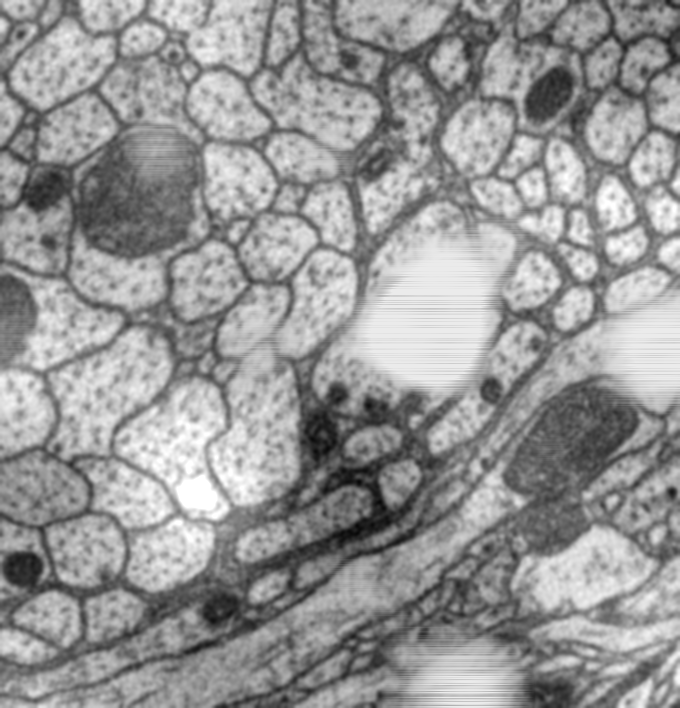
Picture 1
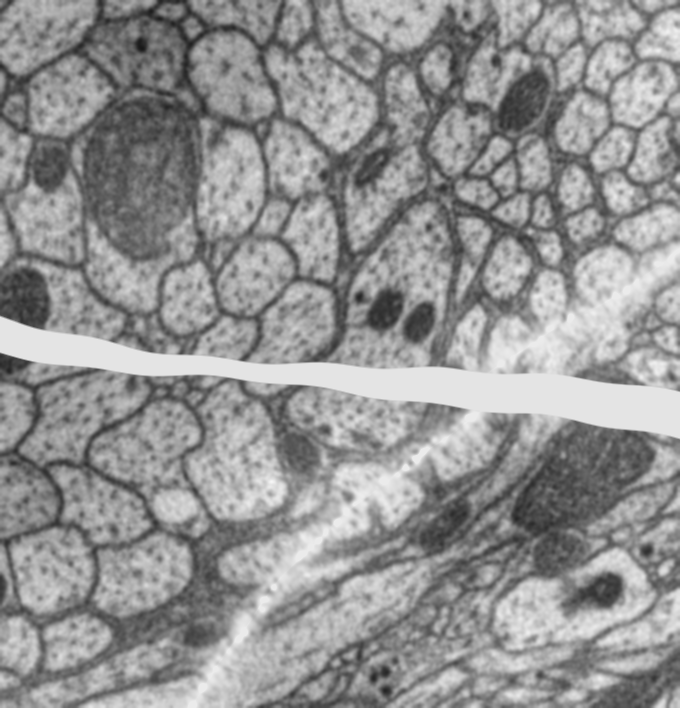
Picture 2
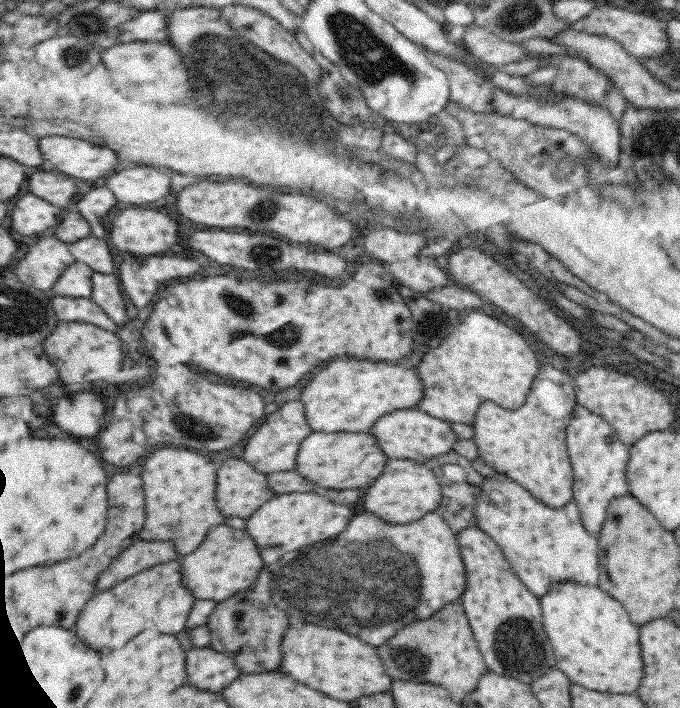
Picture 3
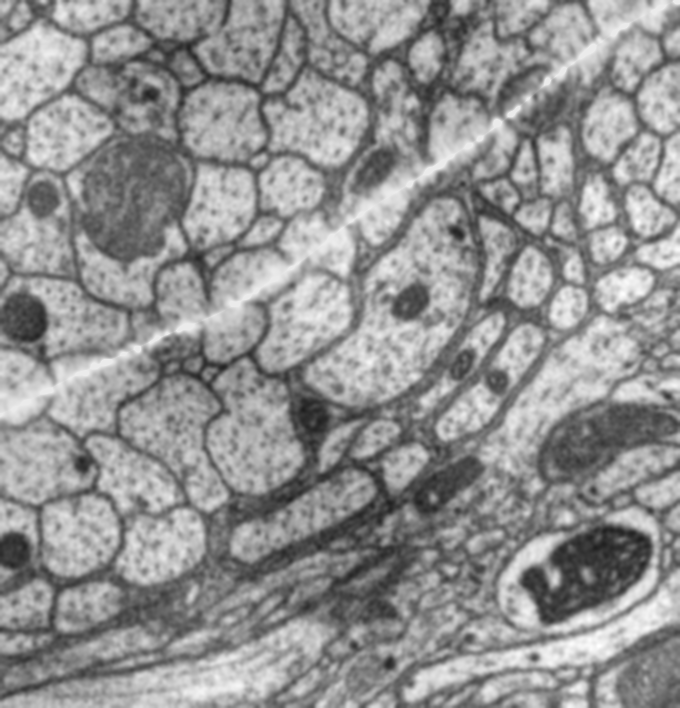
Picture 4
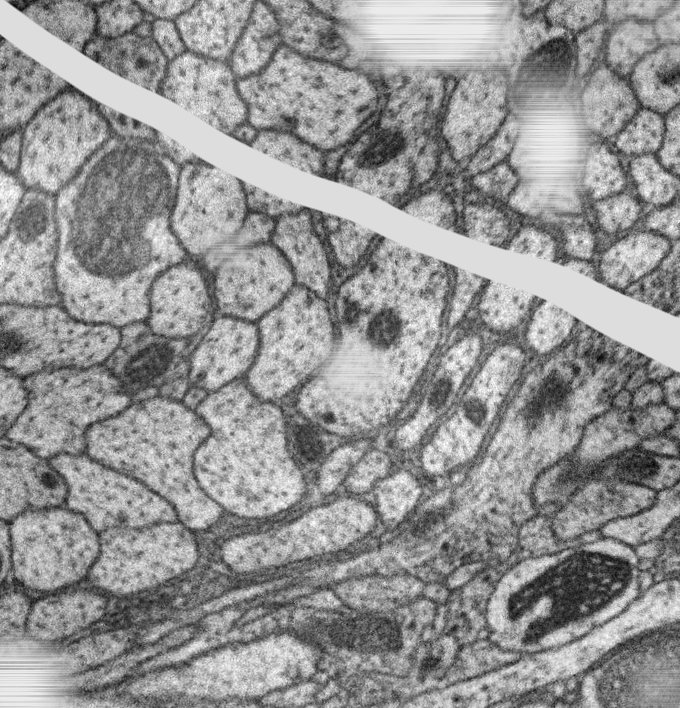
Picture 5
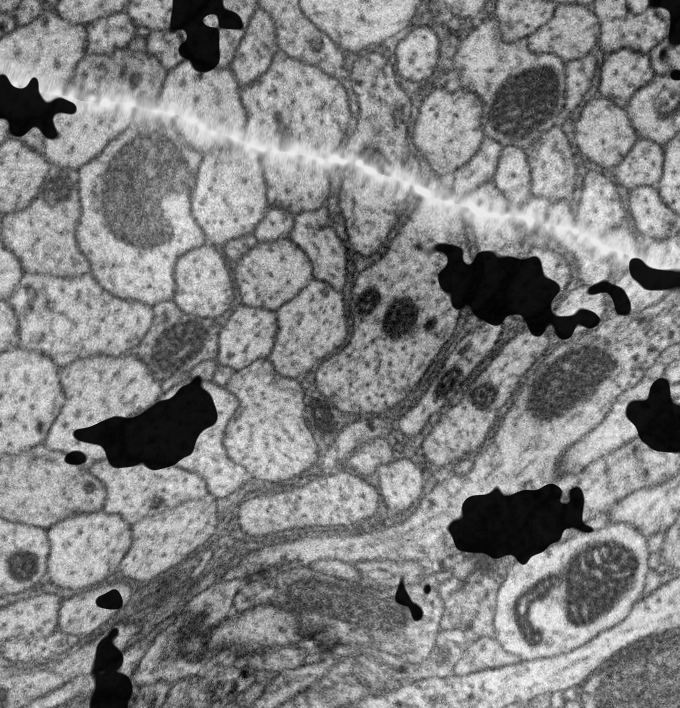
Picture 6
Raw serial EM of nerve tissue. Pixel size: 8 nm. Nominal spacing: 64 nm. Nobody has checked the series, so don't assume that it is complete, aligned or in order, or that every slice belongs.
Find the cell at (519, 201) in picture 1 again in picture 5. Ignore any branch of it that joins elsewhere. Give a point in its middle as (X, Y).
(499, 182)

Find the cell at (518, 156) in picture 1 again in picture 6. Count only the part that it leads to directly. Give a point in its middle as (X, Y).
(480, 170)

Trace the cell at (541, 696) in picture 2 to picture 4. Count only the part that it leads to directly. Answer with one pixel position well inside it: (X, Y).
(498, 686)

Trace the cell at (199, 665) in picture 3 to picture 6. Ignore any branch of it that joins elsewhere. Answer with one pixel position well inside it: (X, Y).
(107, 35)

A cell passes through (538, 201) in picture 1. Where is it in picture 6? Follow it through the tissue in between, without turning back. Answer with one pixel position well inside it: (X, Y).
(513, 178)

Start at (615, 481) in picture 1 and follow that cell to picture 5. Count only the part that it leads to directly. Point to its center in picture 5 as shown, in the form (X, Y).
(602, 500)

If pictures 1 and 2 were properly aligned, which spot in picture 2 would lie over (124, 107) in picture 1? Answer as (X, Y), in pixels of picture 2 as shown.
(117, 68)

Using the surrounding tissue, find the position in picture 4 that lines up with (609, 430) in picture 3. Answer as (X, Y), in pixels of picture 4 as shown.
(147, 512)

